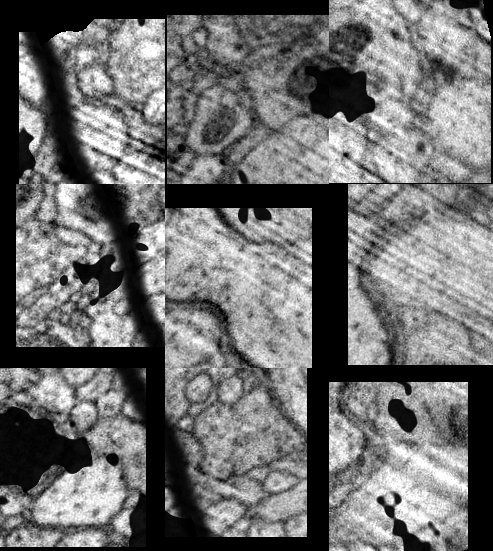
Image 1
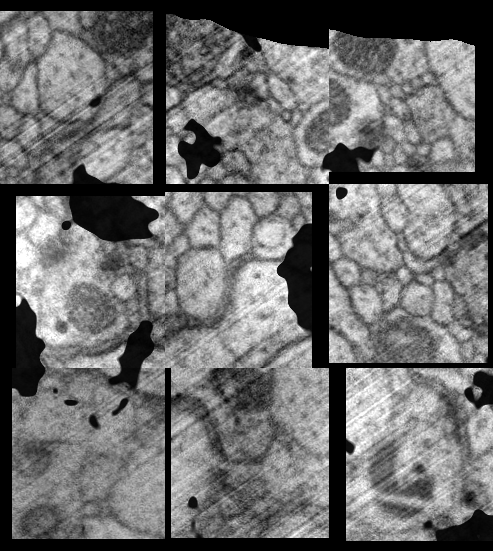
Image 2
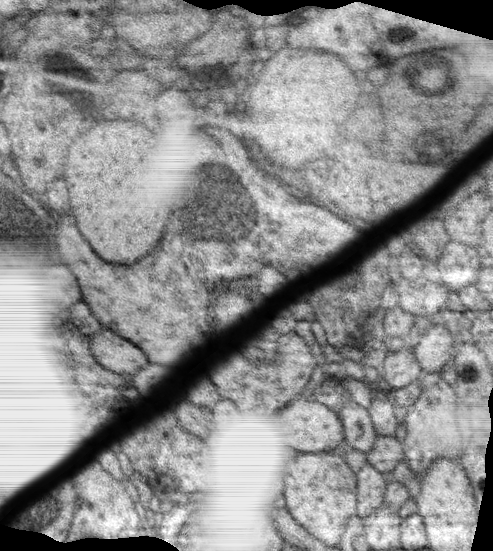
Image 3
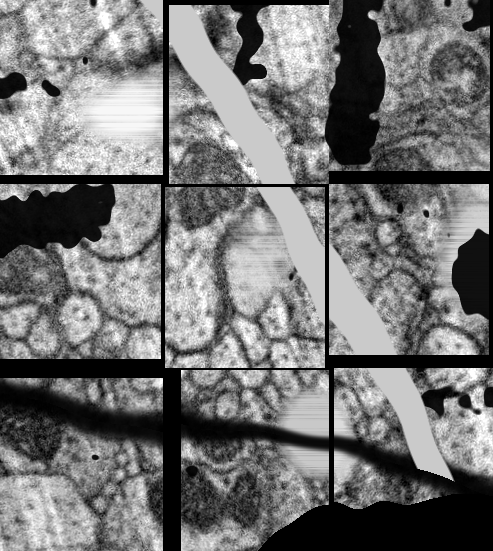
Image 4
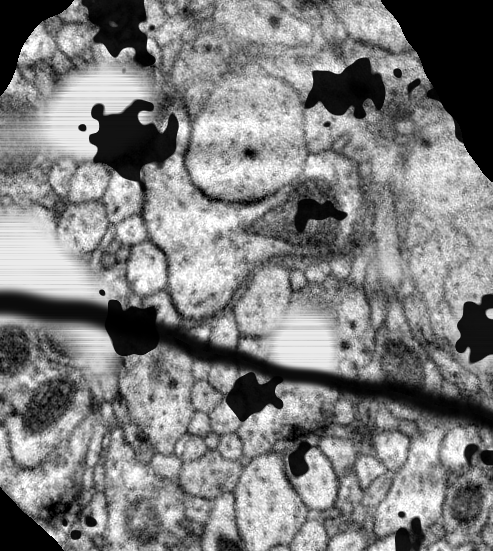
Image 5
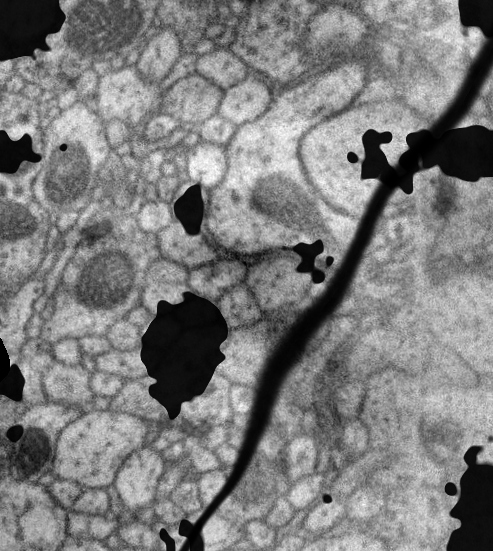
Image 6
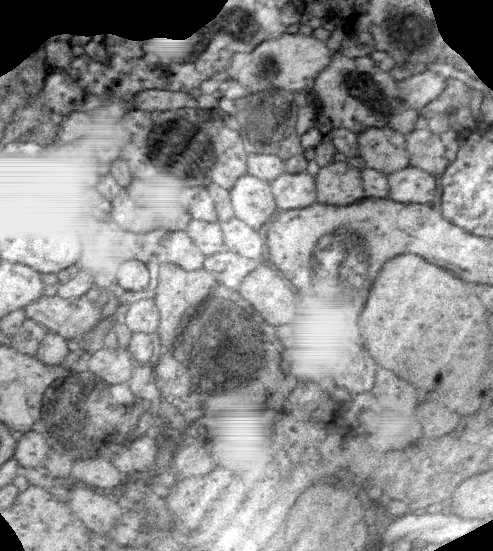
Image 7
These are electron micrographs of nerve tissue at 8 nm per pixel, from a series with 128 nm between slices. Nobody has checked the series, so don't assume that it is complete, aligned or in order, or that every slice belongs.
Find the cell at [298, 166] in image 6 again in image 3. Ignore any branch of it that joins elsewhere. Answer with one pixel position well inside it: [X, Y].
[230, 214]

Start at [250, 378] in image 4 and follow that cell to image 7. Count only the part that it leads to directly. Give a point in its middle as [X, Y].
[252, 202]

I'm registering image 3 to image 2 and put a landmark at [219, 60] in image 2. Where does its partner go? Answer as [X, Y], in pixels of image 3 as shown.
[186, 519]

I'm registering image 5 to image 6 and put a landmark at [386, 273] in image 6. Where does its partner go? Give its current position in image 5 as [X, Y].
[375, 199]

